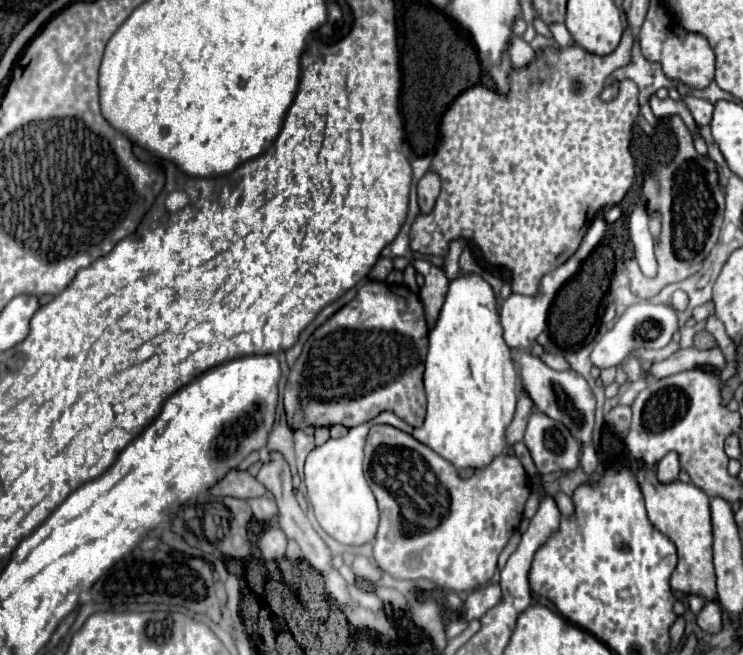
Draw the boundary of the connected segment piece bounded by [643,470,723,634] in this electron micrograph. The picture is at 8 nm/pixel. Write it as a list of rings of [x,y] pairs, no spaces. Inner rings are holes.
[[[649,470],[643,484],[647,516],[655,530],[665,534],[677,546],[677,568],[671,576],[671,588],[683,594],[697,594],[705,600],[703,610],[697,614],[697,626],[709,634],[717,634],[723,628],[723,610],[717,600],[715,570],[711,558],[711,512],[709,496],[693,484],[683,484],[679,480],[671,484],[659,484],[655,470]]]

